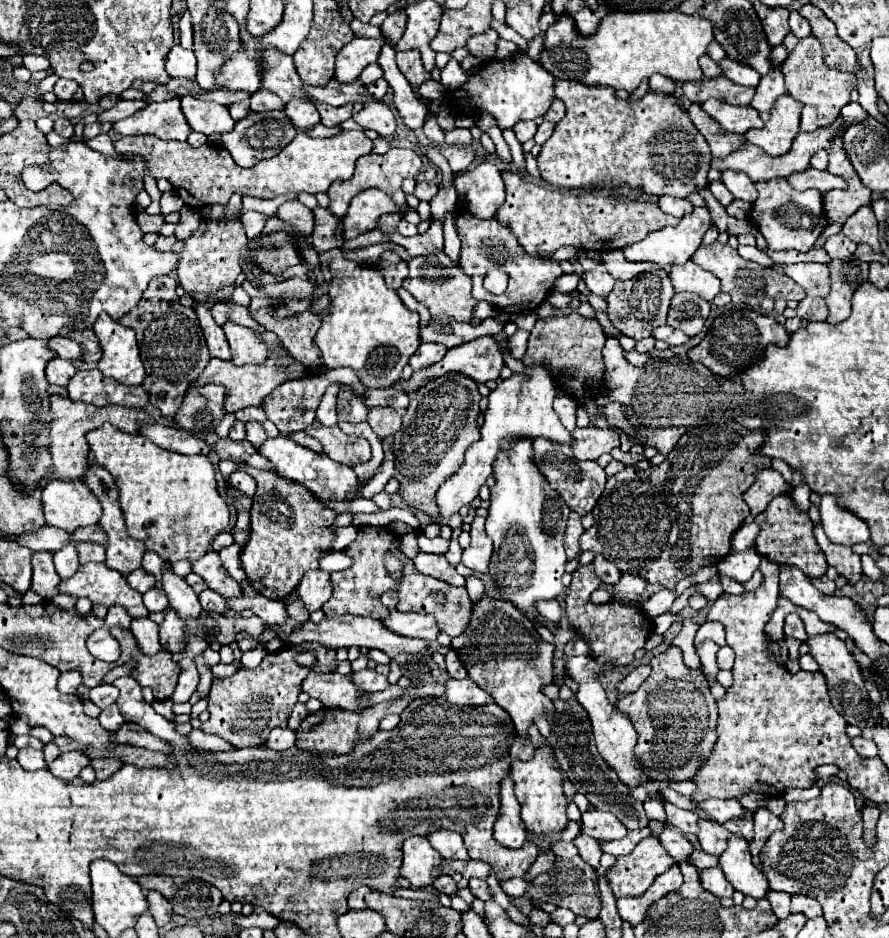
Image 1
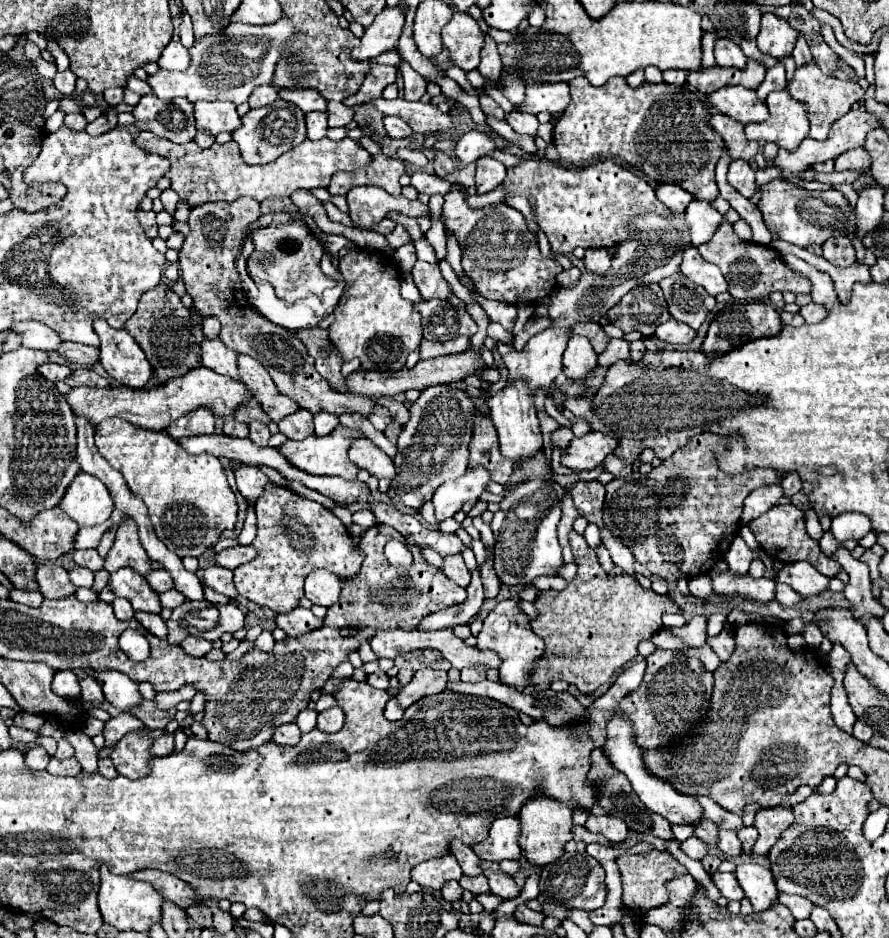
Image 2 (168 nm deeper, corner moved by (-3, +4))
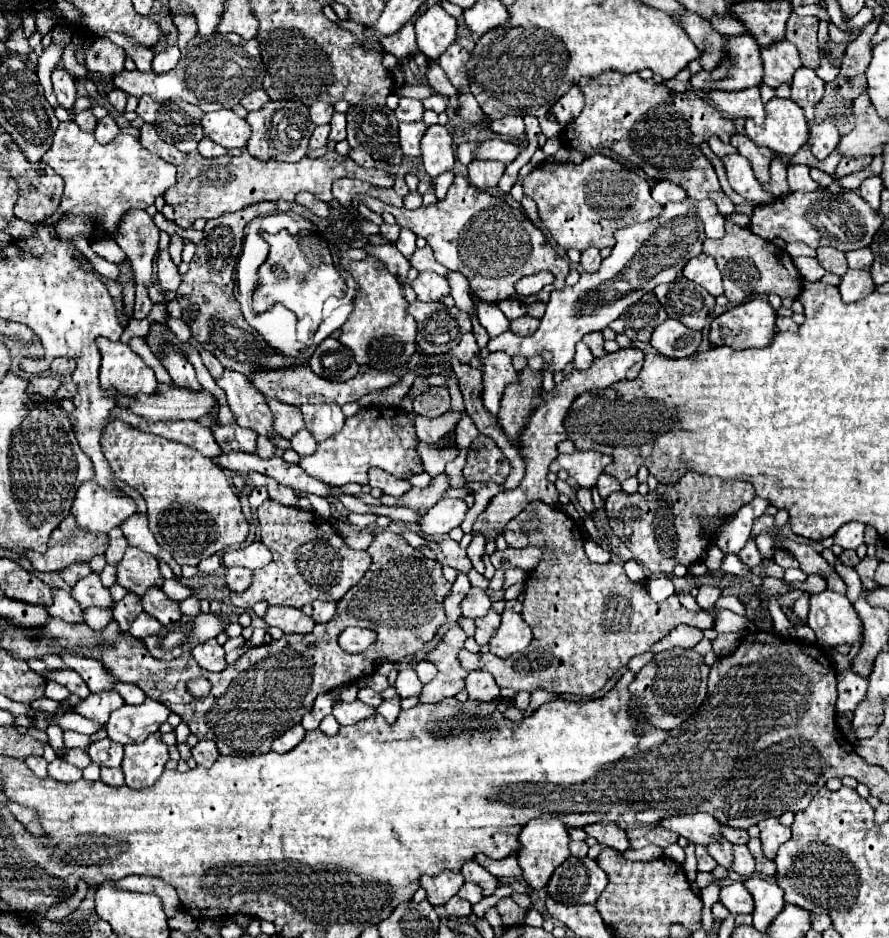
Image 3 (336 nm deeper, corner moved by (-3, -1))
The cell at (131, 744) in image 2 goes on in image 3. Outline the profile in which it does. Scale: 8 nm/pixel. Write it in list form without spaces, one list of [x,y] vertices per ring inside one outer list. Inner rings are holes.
[[[160,732],[150,734],[142,744],[128,744],[124,746],[124,760],[122,760],[122,770],[126,774],[126,786],[140,790],[152,786],[160,774],[164,772],[164,764],[168,762],[168,746],[162,742]]]

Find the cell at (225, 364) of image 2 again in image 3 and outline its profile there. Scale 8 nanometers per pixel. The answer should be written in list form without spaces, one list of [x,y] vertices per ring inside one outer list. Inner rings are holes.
[[[226,370],[216,384],[226,392],[228,406],[236,418],[236,424],[242,428],[254,430],[258,436],[274,438],[278,436],[272,422],[272,412],[266,404],[266,398],[252,388],[246,374]]]

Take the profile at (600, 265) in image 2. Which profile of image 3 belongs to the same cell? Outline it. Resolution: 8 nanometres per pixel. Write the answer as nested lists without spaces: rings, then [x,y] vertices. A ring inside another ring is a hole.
[[[588,248],[588,250],[582,252],[580,264],[582,264],[584,272],[594,272],[600,266],[600,262],[602,262],[602,258],[600,258],[600,250],[598,248]]]

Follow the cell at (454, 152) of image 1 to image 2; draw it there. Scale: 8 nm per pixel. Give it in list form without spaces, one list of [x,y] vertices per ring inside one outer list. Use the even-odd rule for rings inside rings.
[[[468,131],[464,133],[454,147],[454,155],[462,163],[472,163],[484,155],[488,155],[492,149],[496,149],[494,139],[482,131]]]

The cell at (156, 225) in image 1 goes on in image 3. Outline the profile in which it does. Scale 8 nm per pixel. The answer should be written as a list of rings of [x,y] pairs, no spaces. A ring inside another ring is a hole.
[[[128,210],[120,224],[118,224],[118,230],[116,230],[116,242],[118,246],[126,252],[128,260],[132,262],[132,268],[134,268],[134,278],[136,278],[136,306],[134,306],[134,318],[142,320],[150,314],[150,308],[152,308],[152,300],[148,298],[148,290],[146,286],[152,284],[152,262],[154,262],[154,254],[158,252],[158,228],[154,226],[152,218],[144,212],[144,210]]]

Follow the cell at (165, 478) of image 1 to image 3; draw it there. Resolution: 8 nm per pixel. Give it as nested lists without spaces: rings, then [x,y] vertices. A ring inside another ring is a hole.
[[[112,420],[102,430],[102,454],[108,460],[114,476],[132,488],[136,488],[146,504],[148,504],[148,522],[150,532],[154,534],[156,542],[166,548],[174,560],[184,566],[196,566],[200,560],[224,552],[228,548],[240,546],[250,532],[250,524],[242,514],[240,500],[236,496],[236,489],[230,484],[224,470],[216,466],[210,458],[204,458],[198,450],[192,450],[190,446],[184,446],[180,442],[164,440],[156,434],[144,434],[120,420]]]

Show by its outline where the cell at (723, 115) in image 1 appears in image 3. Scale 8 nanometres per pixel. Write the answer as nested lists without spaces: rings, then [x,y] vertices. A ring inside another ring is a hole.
[[[760,86],[738,90],[738,92],[724,92],[712,90],[710,100],[732,118],[752,118],[756,124],[764,120],[764,104],[760,100]]]

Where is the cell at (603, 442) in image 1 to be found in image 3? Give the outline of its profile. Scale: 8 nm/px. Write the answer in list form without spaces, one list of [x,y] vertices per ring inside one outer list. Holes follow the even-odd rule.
[[[586,450],[586,452],[574,452],[574,454],[558,454],[558,458],[550,464],[550,472],[558,474],[560,470],[566,470],[570,478],[574,478],[578,488],[594,488],[598,476],[604,472],[604,466],[612,462],[610,456]]]

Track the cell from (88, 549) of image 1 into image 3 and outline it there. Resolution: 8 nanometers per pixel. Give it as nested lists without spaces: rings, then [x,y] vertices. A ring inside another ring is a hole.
[[[80,564],[80,566],[70,566],[70,568],[64,568],[62,572],[60,572],[60,578],[72,588],[80,578],[84,578],[84,576],[88,576],[92,570],[90,570],[90,566],[88,564]]]

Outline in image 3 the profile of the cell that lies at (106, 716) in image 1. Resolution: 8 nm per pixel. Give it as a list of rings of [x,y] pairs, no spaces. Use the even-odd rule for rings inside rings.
[[[110,738],[98,740],[88,748],[88,754],[92,758],[92,762],[96,762],[98,766],[120,766],[122,764],[122,750],[120,744],[112,742]]]

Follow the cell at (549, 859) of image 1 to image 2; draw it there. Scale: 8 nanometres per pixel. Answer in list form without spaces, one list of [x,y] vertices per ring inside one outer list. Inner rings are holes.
[[[476,875],[476,877],[462,877],[460,879],[460,885],[462,889],[468,889],[472,891],[472,895],[478,895],[478,893],[488,893],[488,879],[484,875]]]

